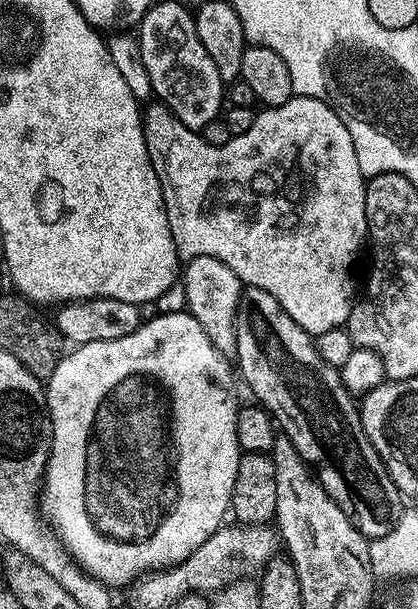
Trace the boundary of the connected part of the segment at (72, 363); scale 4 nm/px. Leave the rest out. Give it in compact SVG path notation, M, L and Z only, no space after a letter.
M189 311L181 312L162 313L151 321L150 318L143 320L142 326L132 331L132 335L124 335L124 339L97 341L71 348L50 376L52 384L48 389L48 404L54 438L50 444L50 458L46 460L46 476L40 486L40 513L78 566L103 585L126 587L151 571L179 565L192 555L192 551L196 551L196 547L200 547L200 543L204 543L204 539L223 528L227 520L225 517L231 512L232 483L236 483L240 456L236 439L236 415L240 408L240 400L234 394L236 373L227 357L210 342L198 320Z

